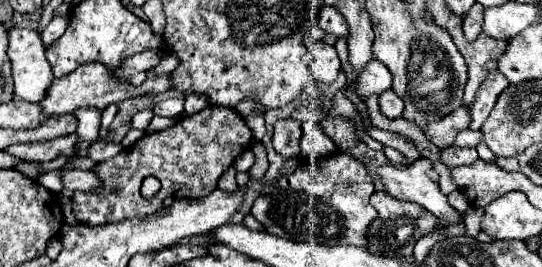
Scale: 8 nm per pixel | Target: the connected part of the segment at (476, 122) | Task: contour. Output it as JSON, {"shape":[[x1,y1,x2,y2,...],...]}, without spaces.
{"shape":[[490,71,490,75,484,79,484,83,480,85,478,93,476,93,476,101,474,105,470,105,470,129,480,129,488,117,488,113,492,111,498,95,504,91,504,87,508,87,508,79,498,71]]}

